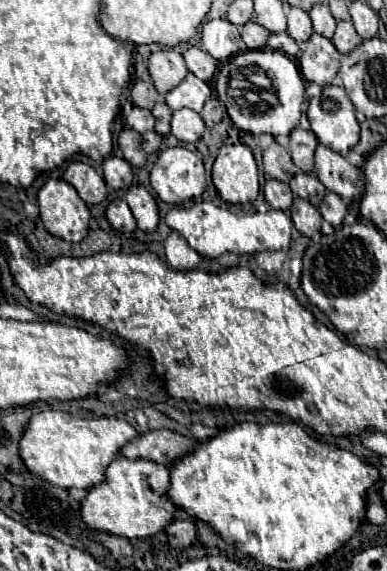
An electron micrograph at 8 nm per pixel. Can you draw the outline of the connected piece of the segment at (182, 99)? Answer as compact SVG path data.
M189 72L177 88L173 88L171 92L165 94L165 102L171 110L191 108L195 112L201 112L201 108L209 96L211 96L209 86L203 80L199 80L195 74Z

